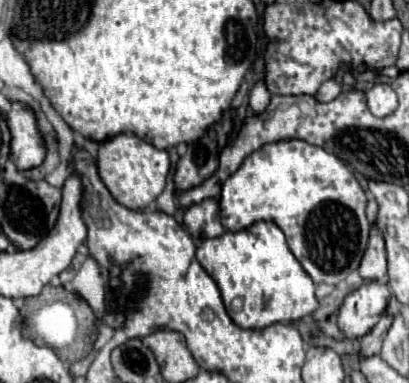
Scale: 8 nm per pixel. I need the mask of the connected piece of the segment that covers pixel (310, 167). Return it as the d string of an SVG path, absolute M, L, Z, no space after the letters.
M278 140L254 150L224 184L220 196L222 224L226 230L244 230L260 220L272 220L286 234L288 248L302 264L314 284L326 282L336 286L360 266L368 244L370 222L366 218L366 194L350 168L332 152L312 146L304 140Z

